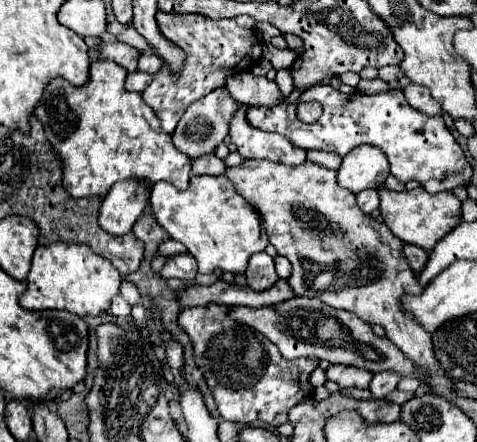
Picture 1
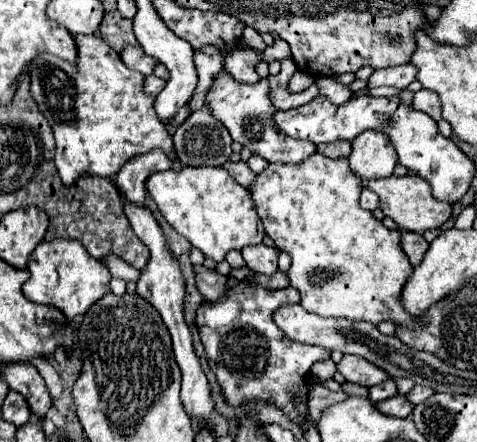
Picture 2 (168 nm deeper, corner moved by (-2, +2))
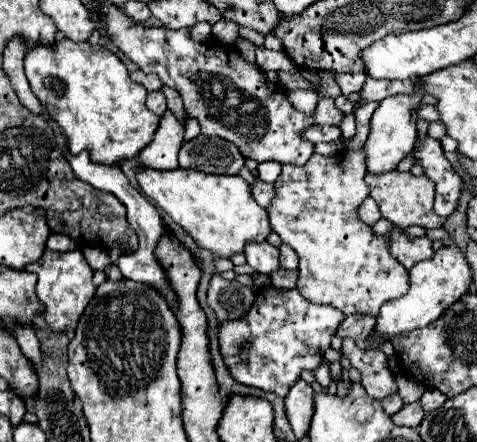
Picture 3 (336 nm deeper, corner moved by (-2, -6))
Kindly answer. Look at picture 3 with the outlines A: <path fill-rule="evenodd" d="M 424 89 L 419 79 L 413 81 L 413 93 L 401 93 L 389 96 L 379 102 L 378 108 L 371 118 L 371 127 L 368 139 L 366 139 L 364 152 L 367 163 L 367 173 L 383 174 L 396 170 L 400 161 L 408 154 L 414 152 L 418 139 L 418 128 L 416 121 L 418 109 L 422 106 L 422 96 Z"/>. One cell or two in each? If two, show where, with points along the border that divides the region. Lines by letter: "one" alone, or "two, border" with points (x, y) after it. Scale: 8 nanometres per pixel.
A: one

